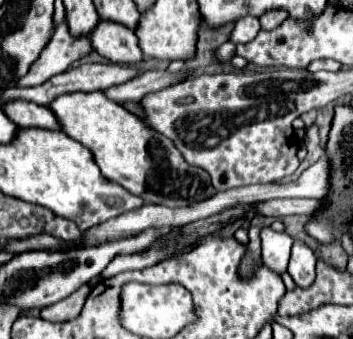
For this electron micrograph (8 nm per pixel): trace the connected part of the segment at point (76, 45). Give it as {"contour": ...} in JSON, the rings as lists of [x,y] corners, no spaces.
{"contour":[[[63,22],[57,26],[57,30],[55,30],[51,42],[47,44],[45,52],[41,54],[41,58],[31,66],[27,76],[23,76],[19,80],[19,86],[39,86],[39,84],[47,82],[51,76],[69,70],[73,62],[85,58],[91,52],[93,52],[93,48],[91,48],[89,38],[73,36],[69,32],[67,22]]]}

